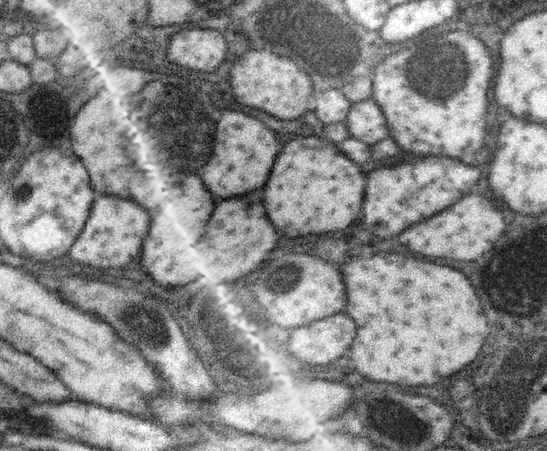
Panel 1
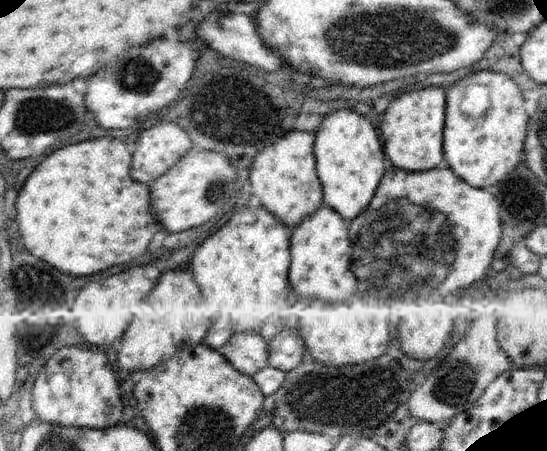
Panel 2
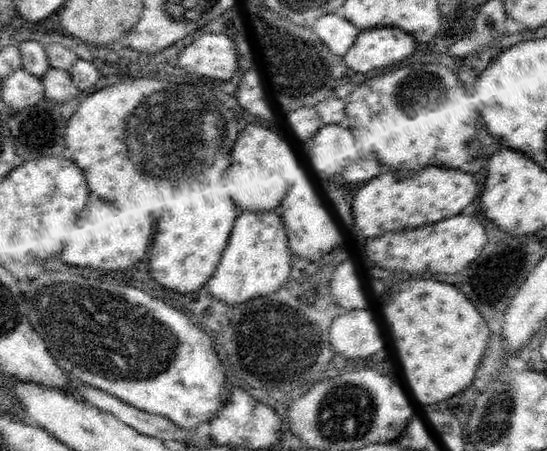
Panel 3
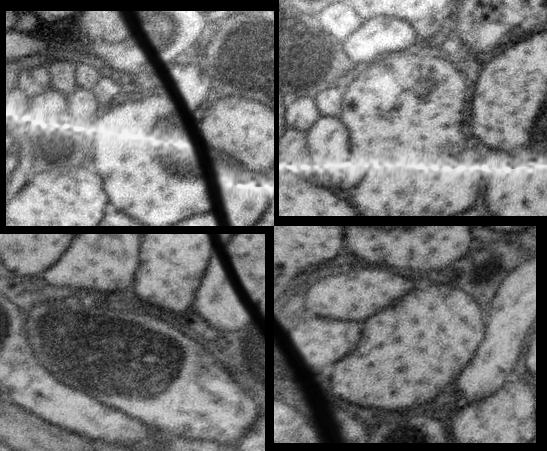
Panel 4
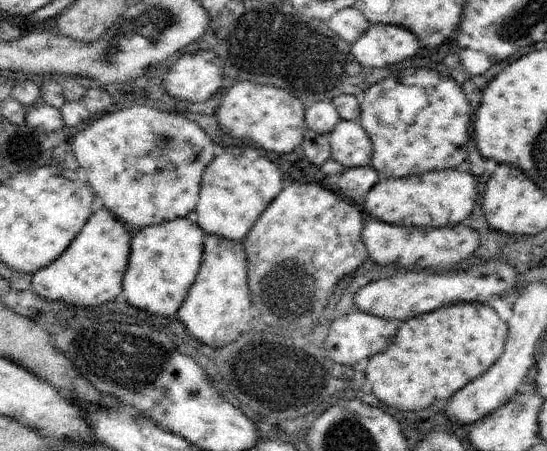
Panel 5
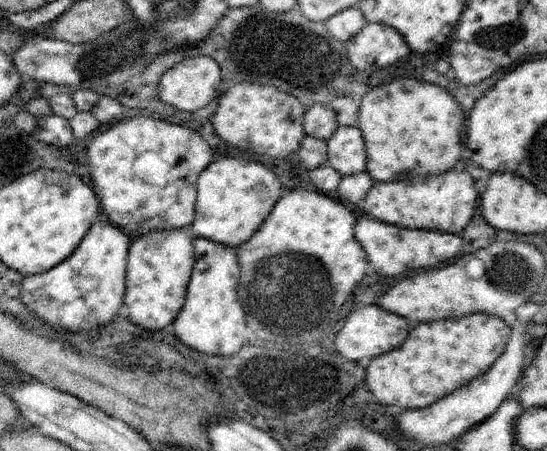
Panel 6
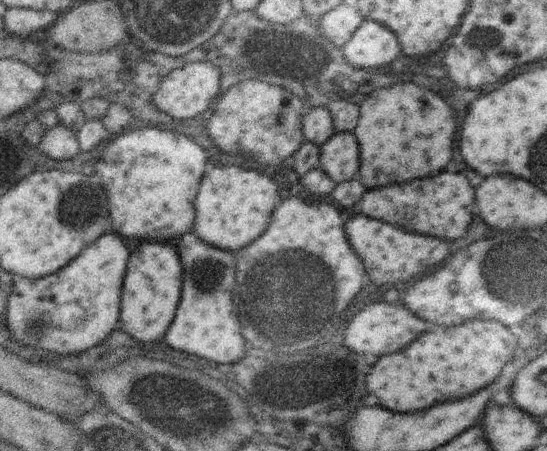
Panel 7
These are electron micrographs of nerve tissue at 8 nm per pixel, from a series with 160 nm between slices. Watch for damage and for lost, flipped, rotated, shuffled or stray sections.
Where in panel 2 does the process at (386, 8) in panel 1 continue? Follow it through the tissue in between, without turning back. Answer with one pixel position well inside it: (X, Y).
(301, 447)

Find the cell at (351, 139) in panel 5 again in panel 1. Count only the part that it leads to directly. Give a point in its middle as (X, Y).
(366, 121)

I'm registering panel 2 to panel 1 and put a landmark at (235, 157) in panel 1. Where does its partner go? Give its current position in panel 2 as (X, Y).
(329, 262)

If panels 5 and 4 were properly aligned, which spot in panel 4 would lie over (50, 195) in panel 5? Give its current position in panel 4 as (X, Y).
(71, 202)

